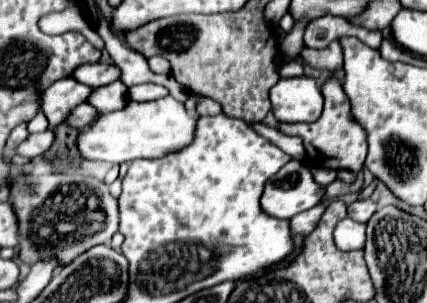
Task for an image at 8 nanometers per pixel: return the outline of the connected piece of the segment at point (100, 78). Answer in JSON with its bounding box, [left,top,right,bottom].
[74,63,120,87]

